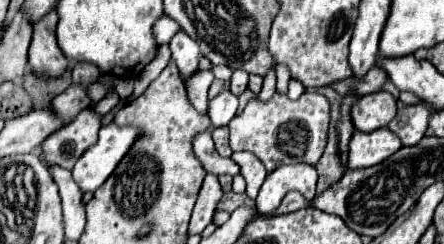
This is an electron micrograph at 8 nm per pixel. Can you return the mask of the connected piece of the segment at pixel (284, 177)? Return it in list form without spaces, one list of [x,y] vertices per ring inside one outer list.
[[[290,164],[290,166],[280,166],[274,172],[270,172],[260,188],[260,194],[256,198],[256,210],[262,214],[274,212],[286,192],[298,190],[306,200],[314,198],[316,192],[316,168],[308,164]]]

